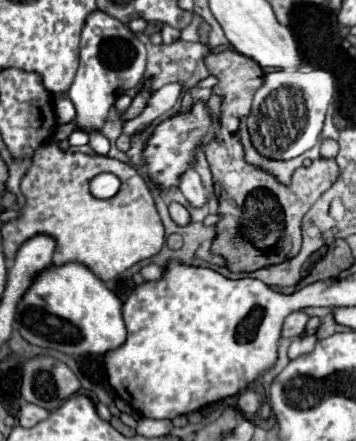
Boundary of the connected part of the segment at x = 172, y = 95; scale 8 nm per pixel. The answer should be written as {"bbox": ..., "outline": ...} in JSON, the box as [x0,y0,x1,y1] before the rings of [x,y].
{"bbox":[122,82,182,136],"outline":[[[176,82],[166,84],[166,86],[162,86],[160,90],[156,90],[156,92],[152,94],[148,106],[144,108],[144,112],[142,112],[140,116],[136,116],[136,118],[124,122],[122,132],[128,134],[128,136],[132,136],[132,134],[140,132],[142,128],[150,126],[158,116],[162,116],[162,114],[166,114],[168,110],[174,108],[176,100],[180,98],[180,90],[182,90],[182,86],[176,84]]]}

